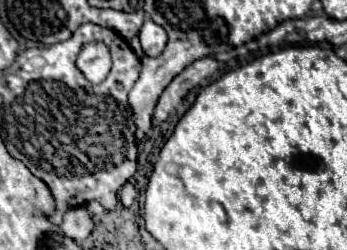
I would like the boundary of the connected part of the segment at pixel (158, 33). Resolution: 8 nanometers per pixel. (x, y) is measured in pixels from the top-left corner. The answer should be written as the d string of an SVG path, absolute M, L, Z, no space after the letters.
M147 18L143 22L143 28L139 30L139 40L147 56L159 56L167 44L167 32Z

